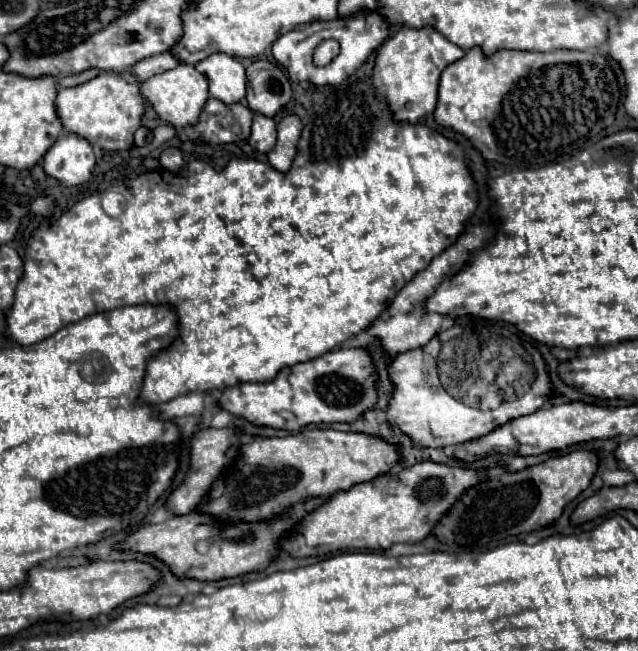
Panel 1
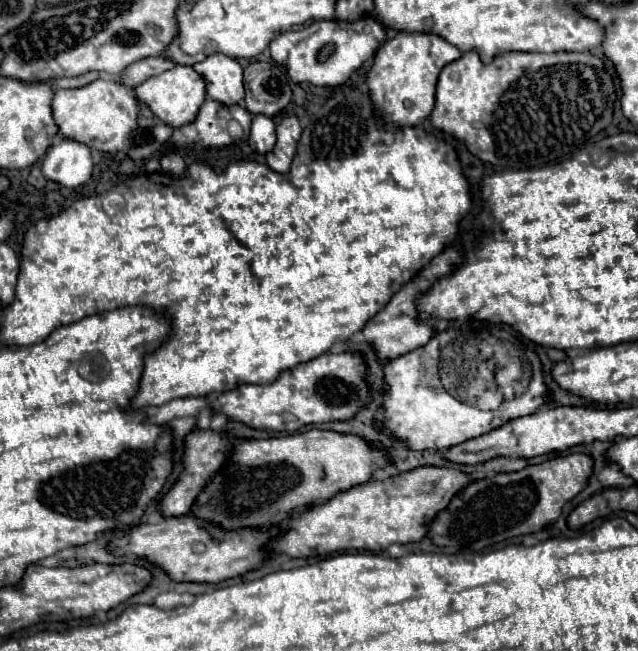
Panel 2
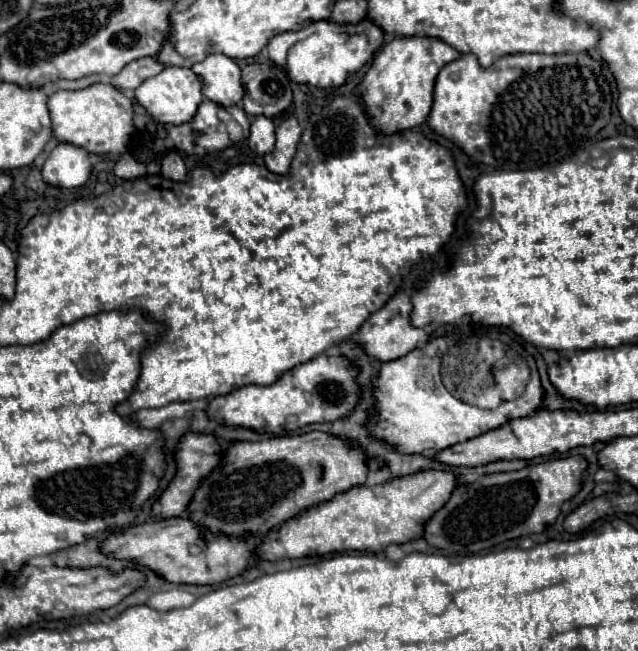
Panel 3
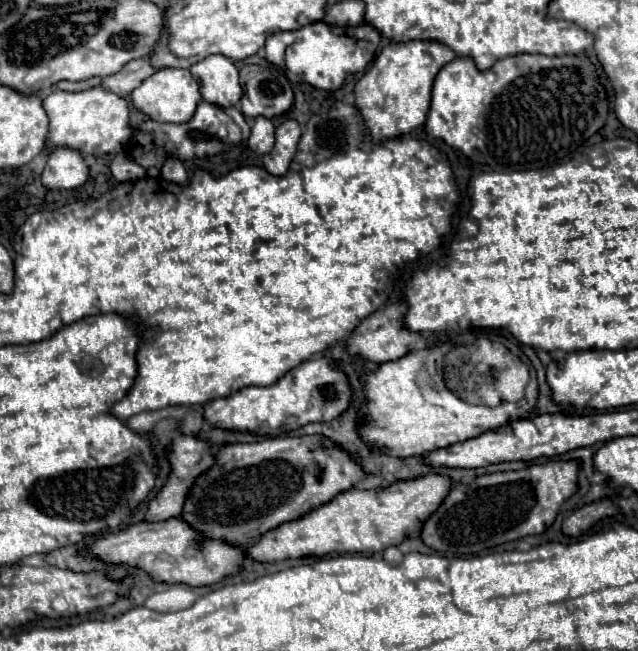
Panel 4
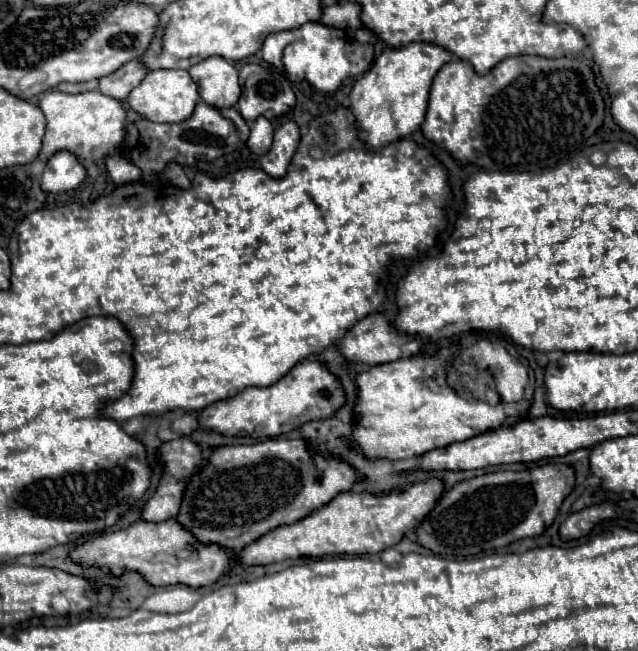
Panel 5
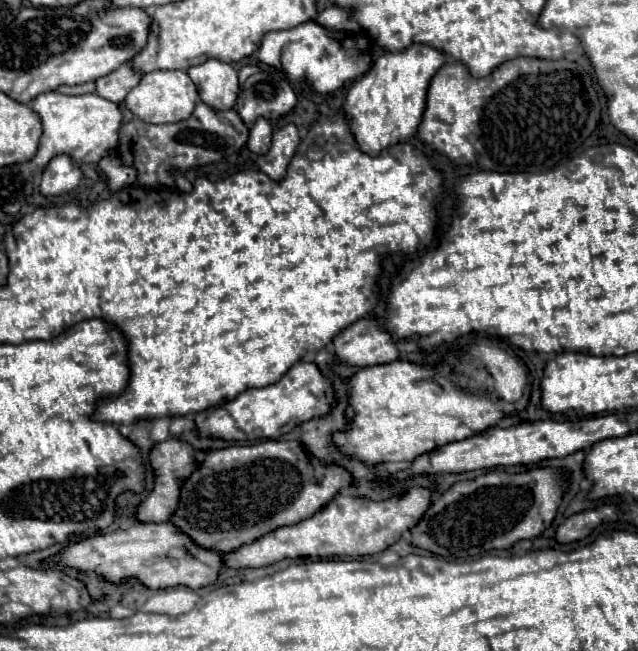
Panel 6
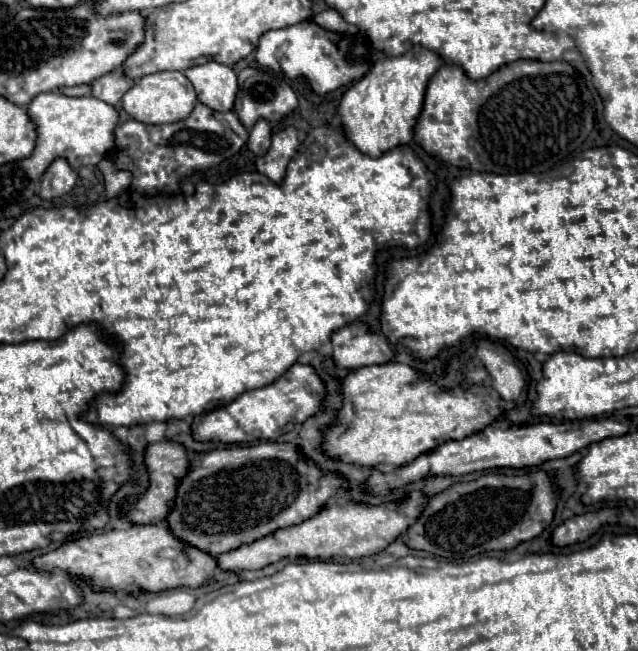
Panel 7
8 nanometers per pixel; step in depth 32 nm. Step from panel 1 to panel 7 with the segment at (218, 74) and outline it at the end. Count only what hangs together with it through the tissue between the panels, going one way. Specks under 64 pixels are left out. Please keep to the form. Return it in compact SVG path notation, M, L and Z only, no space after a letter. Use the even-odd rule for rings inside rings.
M206 62L200 66L192 66L184 72L188 80L194 84L198 100L216 112L232 110L234 98L238 92L236 72L220 62Z

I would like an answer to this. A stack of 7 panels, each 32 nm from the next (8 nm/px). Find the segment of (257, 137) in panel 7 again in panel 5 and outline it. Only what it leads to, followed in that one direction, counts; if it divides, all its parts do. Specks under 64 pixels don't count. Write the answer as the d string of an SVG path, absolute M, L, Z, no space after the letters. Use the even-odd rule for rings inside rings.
M264 116L256 118L252 124L252 132L248 138L248 148L254 154L266 154L272 148L272 140L274 140L274 128L270 124L270 120L266 120Z

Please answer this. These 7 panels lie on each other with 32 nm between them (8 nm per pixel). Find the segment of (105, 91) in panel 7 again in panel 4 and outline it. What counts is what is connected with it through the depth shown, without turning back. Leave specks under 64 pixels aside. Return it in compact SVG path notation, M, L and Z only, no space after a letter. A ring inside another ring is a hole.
M138 58L128 62L118 74L112 74L108 78L104 78L104 88L120 94L120 96L128 96L134 88L138 88L148 76L152 76L154 72L158 72L160 68L152 66L150 58Z

